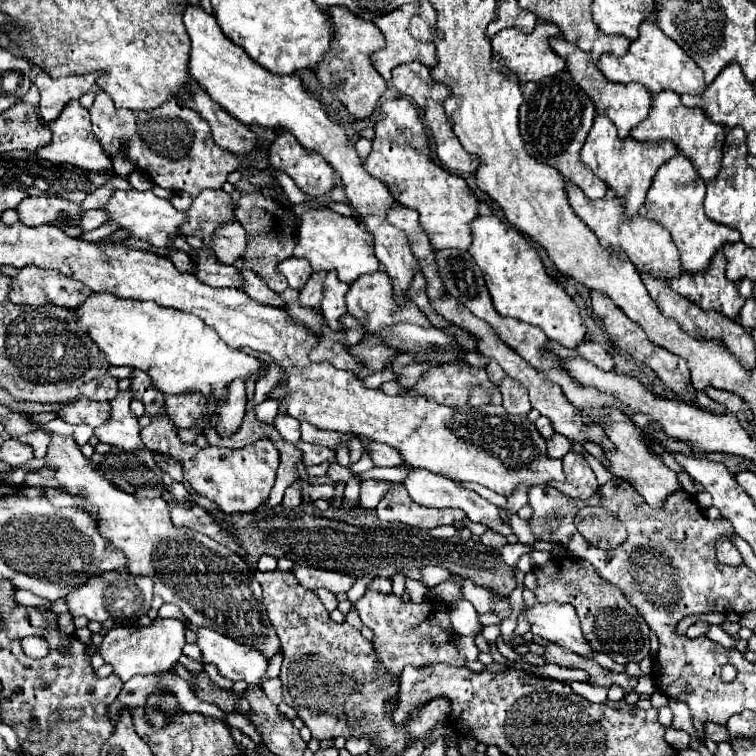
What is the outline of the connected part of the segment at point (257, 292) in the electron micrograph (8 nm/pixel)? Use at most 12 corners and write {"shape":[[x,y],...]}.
{"shape":[[242,269],[242,291],[262,305],[284,307],[280,295]]}

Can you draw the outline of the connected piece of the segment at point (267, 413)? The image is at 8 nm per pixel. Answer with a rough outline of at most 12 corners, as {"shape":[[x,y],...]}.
{"shape":[[266,399],[256,407],[256,417],[272,423],[278,413],[278,403]]}

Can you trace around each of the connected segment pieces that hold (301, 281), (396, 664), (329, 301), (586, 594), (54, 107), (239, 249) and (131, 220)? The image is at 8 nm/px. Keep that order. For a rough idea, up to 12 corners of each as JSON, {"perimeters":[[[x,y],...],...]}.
{"perimeters":[[[306,259],[278,263],[288,285],[302,291],[312,275]],[[366,589],[352,603],[380,665],[466,663],[448,605]],[[336,271],[324,279],[322,313],[330,329],[342,329],[346,315],[344,297],[350,283],[338,279]],[[586,559],[534,567],[538,603],[574,605],[616,663],[650,655],[650,627]],[[100,73],[36,77],[38,113],[52,123],[72,99],[90,91]],[[238,219],[216,229],[210,243],[218,263],[232,265],[246,245]],[[118,191],[106,223],[166,247],[186,217],[152,191]]]}

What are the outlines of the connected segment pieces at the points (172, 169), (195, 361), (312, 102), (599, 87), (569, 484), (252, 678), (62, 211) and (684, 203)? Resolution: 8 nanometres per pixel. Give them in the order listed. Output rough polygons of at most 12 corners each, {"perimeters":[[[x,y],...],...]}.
{"perimeters":[[[94,87],[90,121],[112,157],[172,193],[220,189],[240,167],[180,97],[114,107]],[[96,291],[72,309],[108,365],[218,405],[258,359],[198,317]],[[188,3],[188,75],[238,121],[290,131],[336,169],[396,297],[418,261],[394,197],[296,75],[258,67]],[[550,39],[570,75],[590,97],[608,115],[620,139],[646,119],[652,95],[638,83],[602,79],[588,55]],[[566,453],[566,481],[554,487],[568,497],[592,497],[598,485],[580,453]],[[200,627],[202,661],[224,679],[254,685],[266,673],[260,651]],[[26,197],[16,213],[24,225],[48,225],[80,215],[62,197]],[[676,155],[658,169],[646,219],[678,247],[684,273],[708,271],[738,231],[704,215],[706,183]]]}

